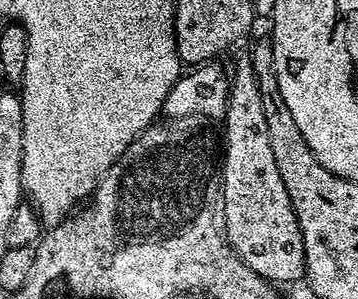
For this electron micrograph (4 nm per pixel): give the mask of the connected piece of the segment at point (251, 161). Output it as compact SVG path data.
M251 65L240 66L230 78L228 110L222 119L224 125L224 158L222 154L222 229L228 245L236 255L258 276L267 282L296 282L304 278L304 245L290 196L286 196L286 184L278 172L274 151L270 148L270 131L266 129L266 112L262 112L262 92L258 92L258 80Z

